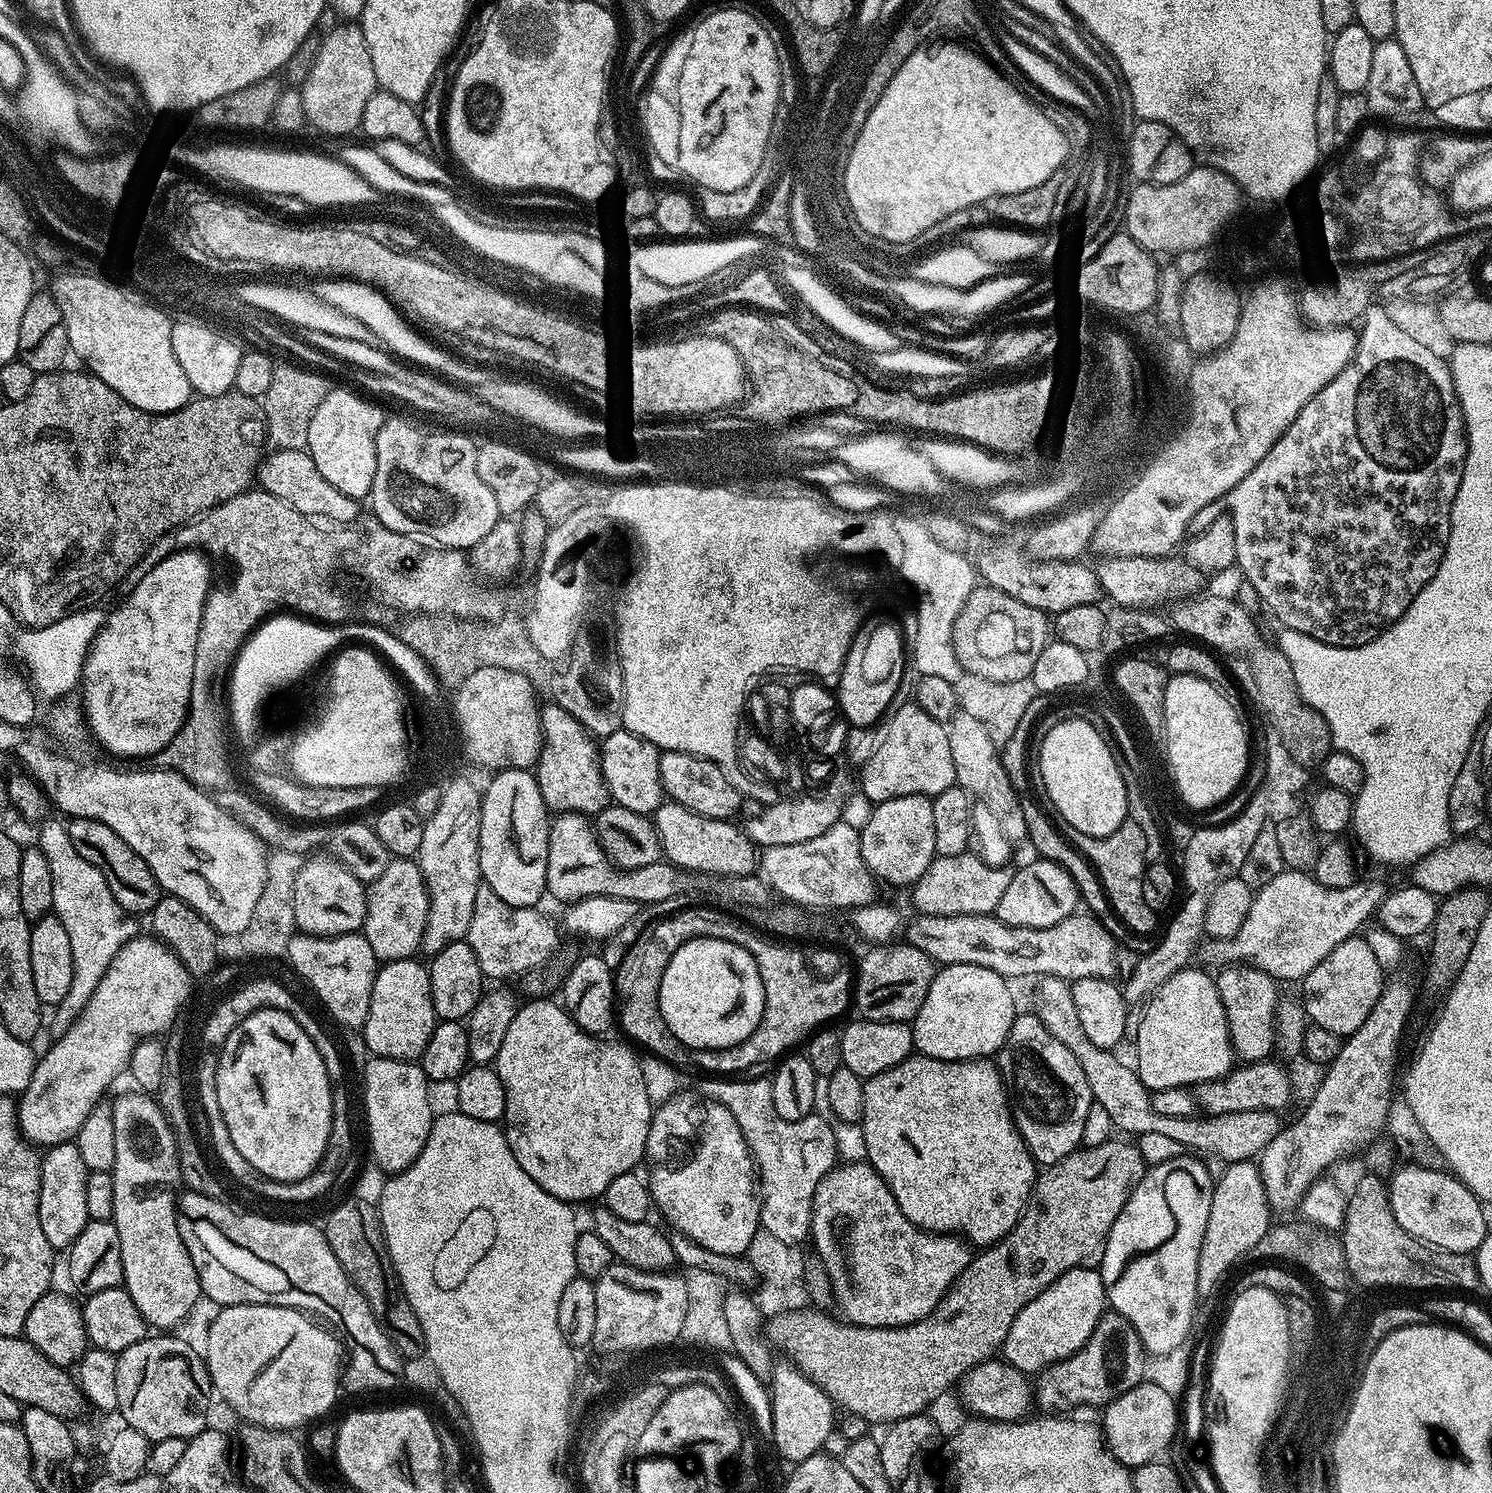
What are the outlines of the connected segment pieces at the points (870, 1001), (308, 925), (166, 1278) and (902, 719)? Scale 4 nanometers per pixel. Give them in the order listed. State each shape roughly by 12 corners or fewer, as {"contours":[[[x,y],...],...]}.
{"contours":[[[907,942],[869,947],[854,972],[866,1020],[915,1020],[937,965]],[[334,858],[293,875],[305,936],[359,933],[366,884]],[[151,1095],[114,1124],[123,1287],[153,1329],[201,1299],[176,1134]],[[908,702],[859,769],[873,805],[953,787],[947,727]]]}

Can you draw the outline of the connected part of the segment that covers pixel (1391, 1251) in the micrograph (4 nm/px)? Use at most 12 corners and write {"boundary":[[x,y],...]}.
{"boundary":[[1355,1181],[1346,1259],[1369,1284],[1418,1284],[1420,1250],[1394,1218],[1388,1185]]}

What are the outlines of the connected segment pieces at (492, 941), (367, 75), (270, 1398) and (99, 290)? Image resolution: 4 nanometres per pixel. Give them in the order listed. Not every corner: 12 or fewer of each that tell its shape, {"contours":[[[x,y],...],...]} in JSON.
{"contours":[[[474,894],[466,939],[489,981],[557,951],[539,907]],[[359,23],[325,34],[304,85],[304,119],[355,133],[377,88]],[[301,1309],[211,1317],[208,1377],[244,1422],[327,1417],[342,1344]],[[60,280],[69,349],[138,410],[194,393],[173,321],[119,283]]]}

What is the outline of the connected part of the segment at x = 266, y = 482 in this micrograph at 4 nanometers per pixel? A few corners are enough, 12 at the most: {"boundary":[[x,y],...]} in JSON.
{"boundary":[[276,450],[263,491],[324,522],[361,519],[361,501],[318,474],[307,451]]}

